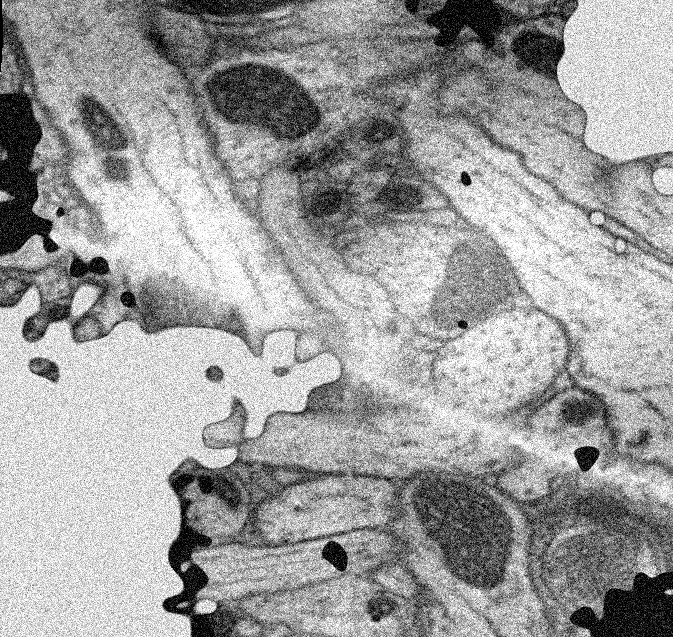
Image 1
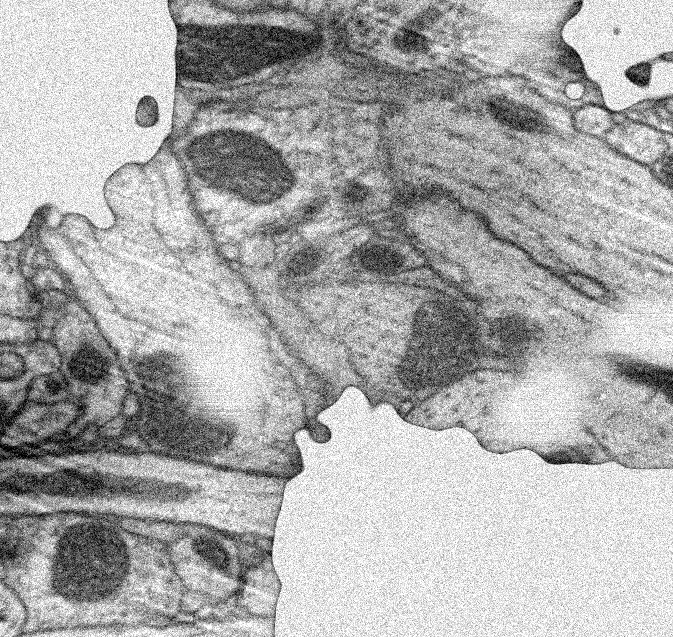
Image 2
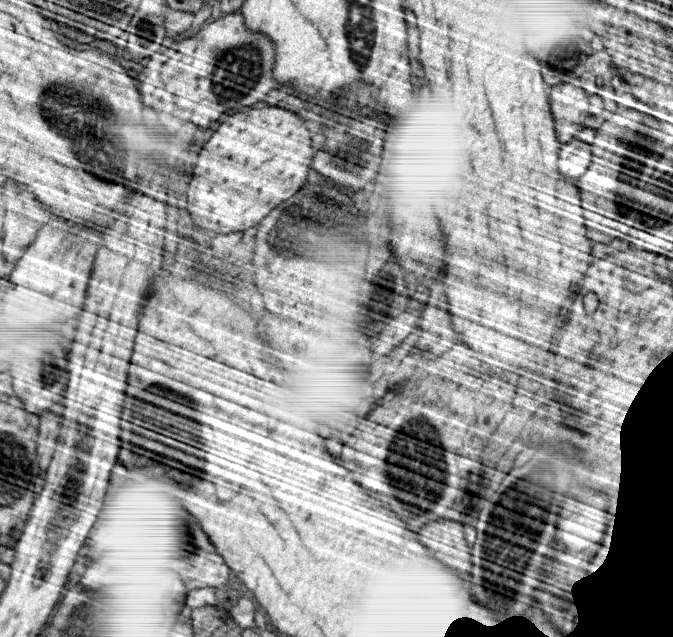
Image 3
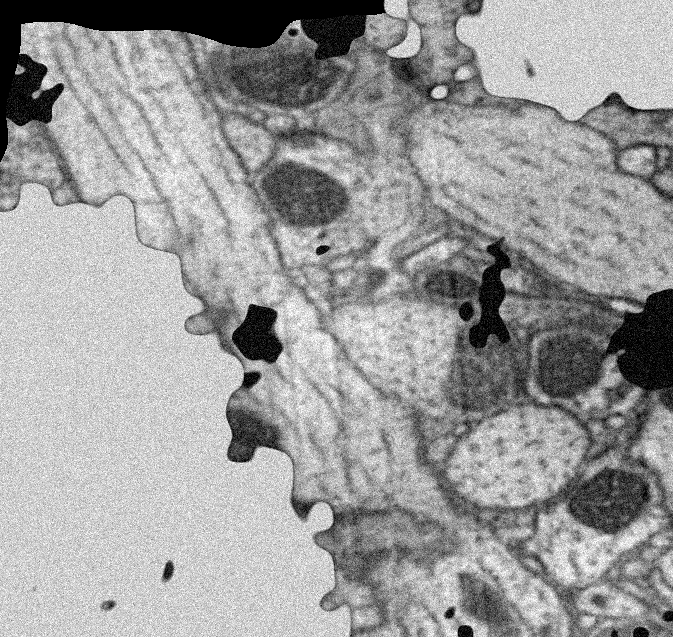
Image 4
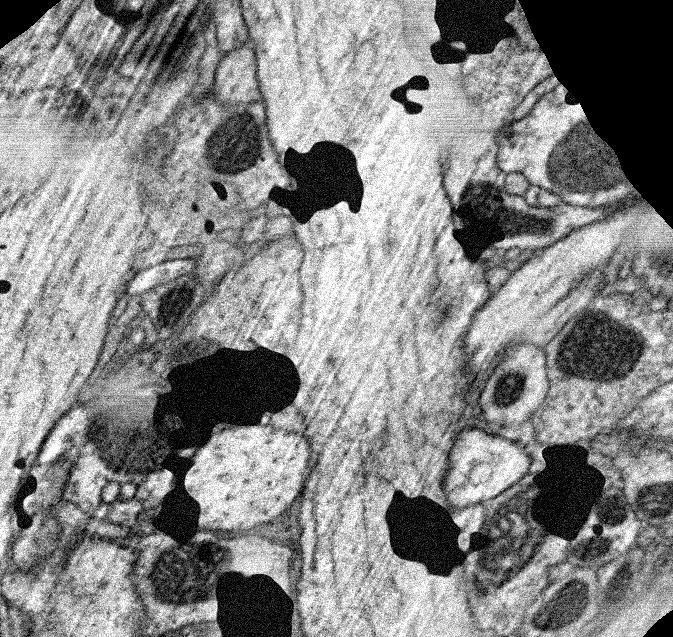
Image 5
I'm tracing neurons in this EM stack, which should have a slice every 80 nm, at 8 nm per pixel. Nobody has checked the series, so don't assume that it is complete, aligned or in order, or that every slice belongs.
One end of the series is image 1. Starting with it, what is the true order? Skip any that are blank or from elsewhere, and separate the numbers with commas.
1, 2, 3, 4, 5

